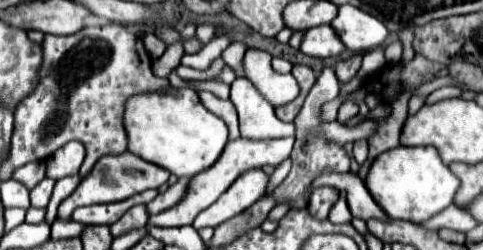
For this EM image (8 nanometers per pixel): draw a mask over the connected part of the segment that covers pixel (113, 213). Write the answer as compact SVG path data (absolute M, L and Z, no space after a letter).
M147 189L135 197L129 197L127 201L119 201L119 203L107 203L107 205L89 205L89 207L79 207L73 213L73 219L83 223L83 225L111 225L115 221L119 221L123 217L125 211L129 211L133 205L139 203L149 203L151 199L157 197L157 189Z

